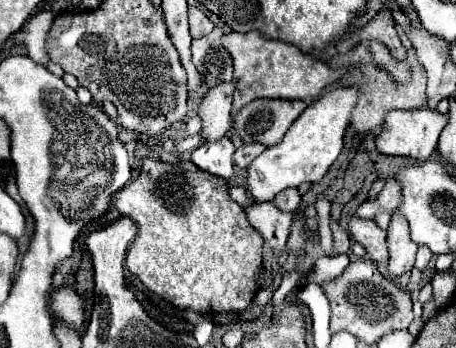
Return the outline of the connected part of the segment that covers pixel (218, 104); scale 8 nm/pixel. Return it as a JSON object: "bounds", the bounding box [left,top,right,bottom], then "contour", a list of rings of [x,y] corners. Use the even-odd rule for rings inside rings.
{"bounds":[198,81,234,141],"contour":[[[234,81],[230,83],[220,83],[204,95],[200,107],[198,107],[198,117],[202,119],[202,129],[200,135],[206,141],[218,141],[222,139],[230,127],[232,127],[232,93],[234,93]]]}

